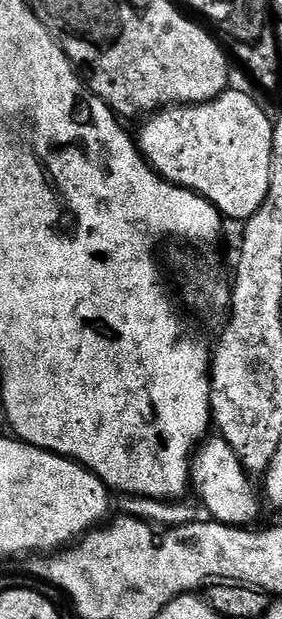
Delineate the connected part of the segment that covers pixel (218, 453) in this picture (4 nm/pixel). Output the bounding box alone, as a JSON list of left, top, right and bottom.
[191,438,263,526]

